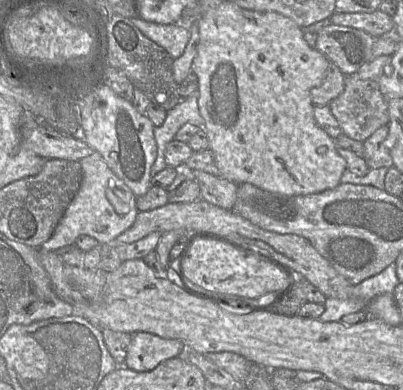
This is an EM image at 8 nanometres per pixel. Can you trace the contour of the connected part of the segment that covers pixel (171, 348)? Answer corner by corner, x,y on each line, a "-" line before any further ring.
148,332
132,334
124,366
136,372
151,371
161,362
184,356
187,348
178,339
165,339

